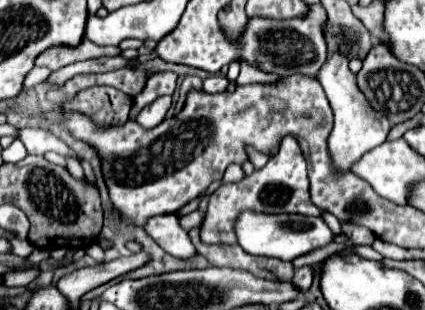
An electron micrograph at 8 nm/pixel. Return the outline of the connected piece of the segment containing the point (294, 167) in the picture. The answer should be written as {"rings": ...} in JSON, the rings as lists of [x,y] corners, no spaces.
{"rings":[[[286,137],[280,143],[280,149],[262,169],[256,169],[252,175],[244,177],[240,183],[222,185],[212,197],[206,213],[206,221],[200,231],[200,239],[206,245],[238,245],[234,223],[240,217],[240,211],[256,213],[300,213],[300,215],[320,215],[322,211],[310,201],[308,177],[306,177],[306,159],[294,137]]]}

